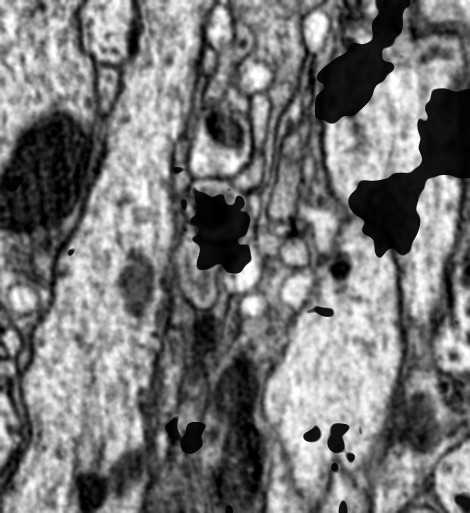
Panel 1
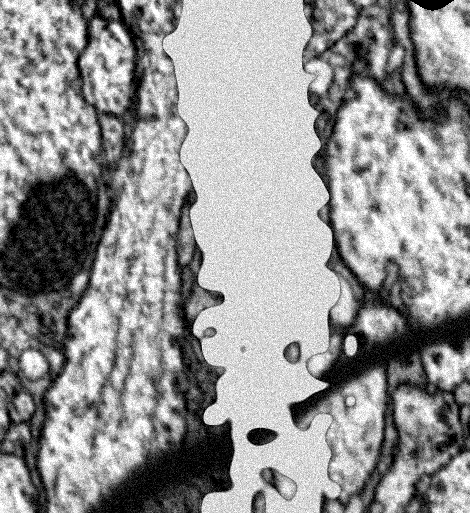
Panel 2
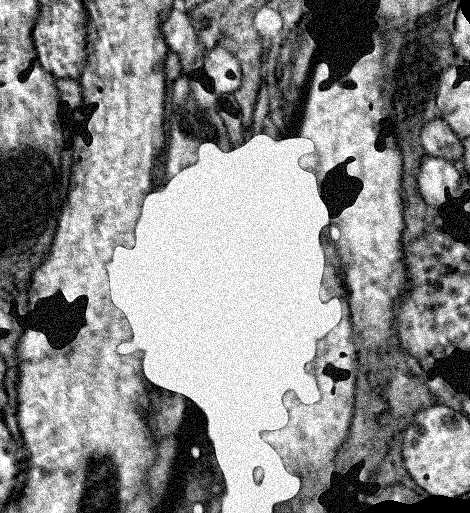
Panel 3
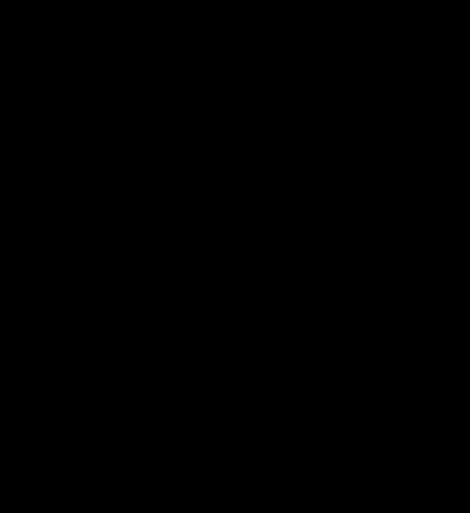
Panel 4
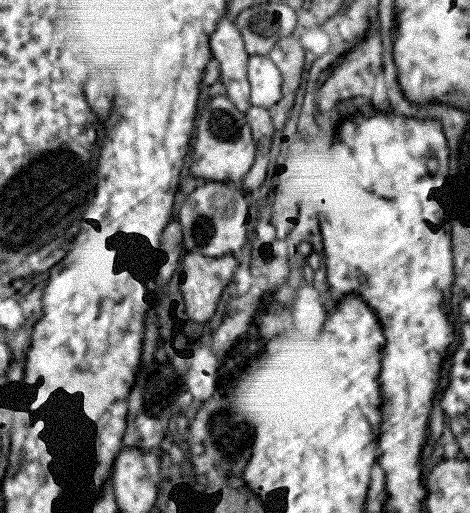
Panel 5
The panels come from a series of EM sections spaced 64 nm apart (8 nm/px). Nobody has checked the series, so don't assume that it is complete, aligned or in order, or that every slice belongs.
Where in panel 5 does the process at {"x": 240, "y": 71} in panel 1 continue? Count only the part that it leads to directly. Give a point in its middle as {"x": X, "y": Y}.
{"x": 266, "y": 80}

